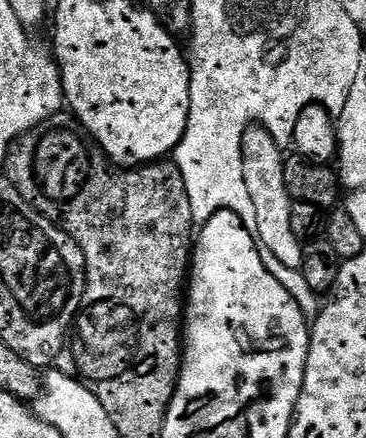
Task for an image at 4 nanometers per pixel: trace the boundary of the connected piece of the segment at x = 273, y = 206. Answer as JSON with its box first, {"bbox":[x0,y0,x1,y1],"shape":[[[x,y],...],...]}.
{"bbox":[242,124,303,272],"shape":[[[255,124],[247,128],[242,141],[242,167],[244,184],[248,184],[248,196],[252,196],[252,209],[256,212],[256,228],[253,233],[261,249],[271,259],[274,257],[280,265],[287,266],[287,271],[298,272],[302,269],[303,243],[292,232],[292,199],[284,184],[286,162],[282,154],[283,147],[263,126]]]}

